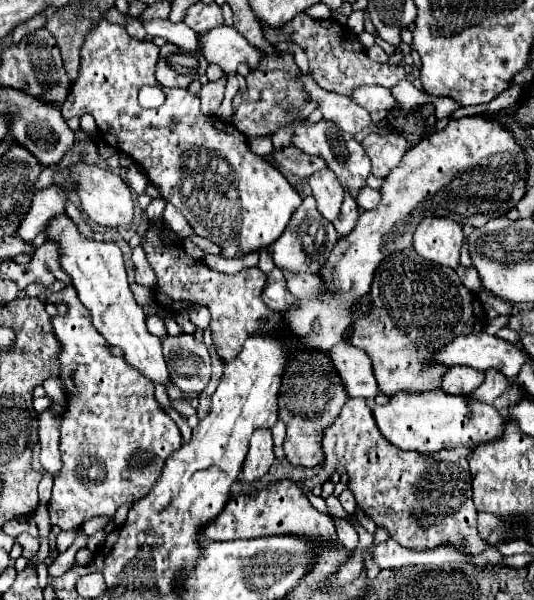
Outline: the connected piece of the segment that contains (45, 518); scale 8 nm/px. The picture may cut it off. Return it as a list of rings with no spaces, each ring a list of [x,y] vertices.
[[[40,505],[34,513],[34,519],[36,519],[36,525],[38,525],[38,531],[40,531],[40,537],[48,539],[52,524],[50,521],[48,509],[44,505]]]

